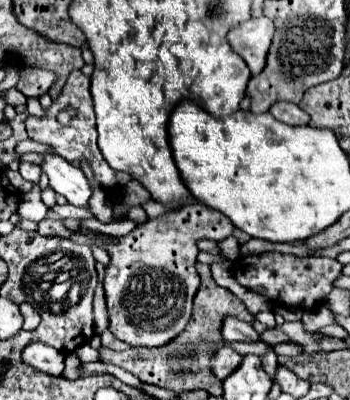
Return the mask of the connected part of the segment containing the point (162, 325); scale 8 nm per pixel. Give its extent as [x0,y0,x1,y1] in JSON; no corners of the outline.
[92,203,234,347]

